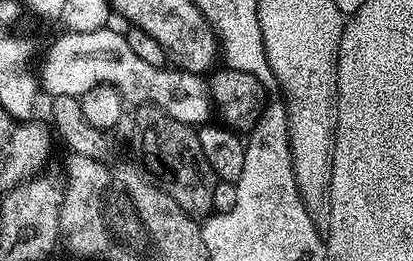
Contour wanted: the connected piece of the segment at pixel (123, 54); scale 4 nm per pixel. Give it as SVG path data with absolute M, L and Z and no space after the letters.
M100 27L87 33L67 31L64 34L54 41L45 65L39 69L39 83L46 94L80 97L93 86L106 83L116 88L126 104L155 106L169 117L175 117L175 121L192 127L210 122L211 93L204 76L167 65L157 67L140 60L132 52L124 32L113 31L111 27Z

